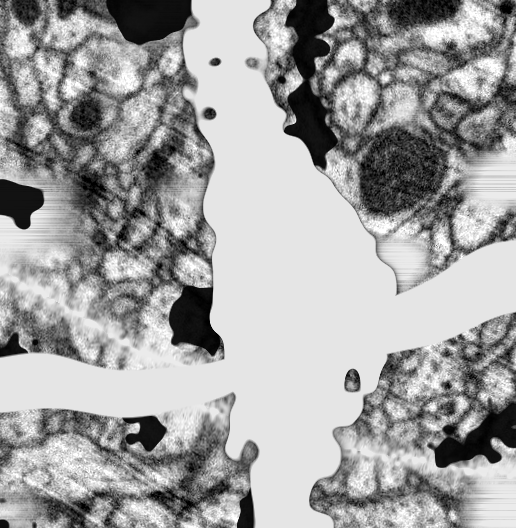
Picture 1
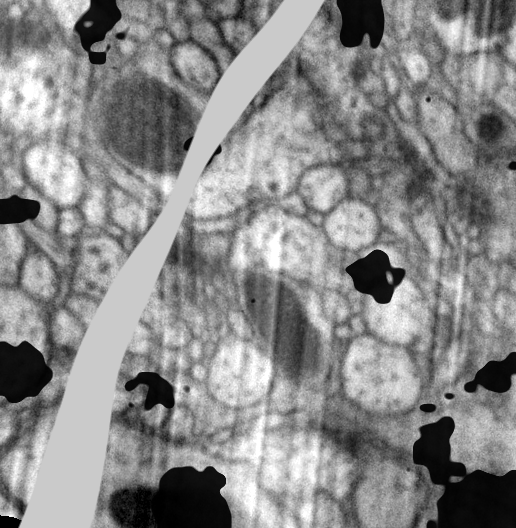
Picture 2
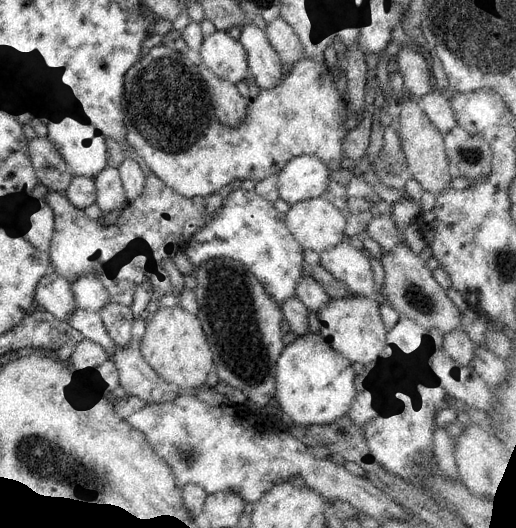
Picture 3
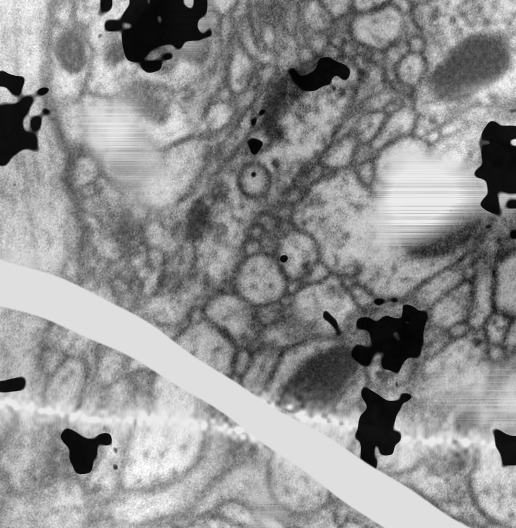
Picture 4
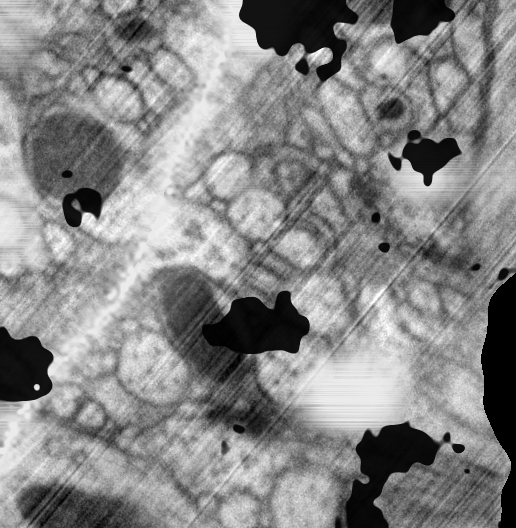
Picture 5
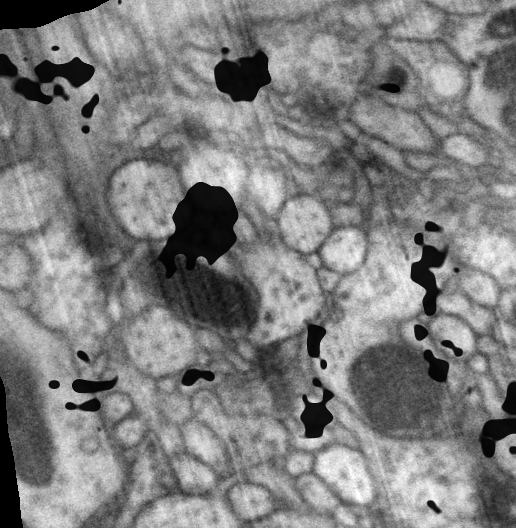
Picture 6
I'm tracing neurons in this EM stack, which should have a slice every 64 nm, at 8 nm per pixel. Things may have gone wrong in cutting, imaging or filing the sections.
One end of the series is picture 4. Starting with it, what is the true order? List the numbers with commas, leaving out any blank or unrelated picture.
4, 1, 2, 6, 5, 3

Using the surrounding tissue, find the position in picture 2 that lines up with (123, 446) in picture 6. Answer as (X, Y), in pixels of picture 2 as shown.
(142, 418)

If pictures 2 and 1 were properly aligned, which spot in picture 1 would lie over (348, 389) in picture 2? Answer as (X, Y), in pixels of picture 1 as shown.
(193, 441)

